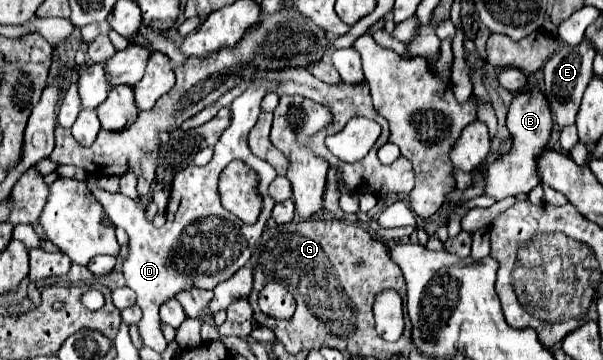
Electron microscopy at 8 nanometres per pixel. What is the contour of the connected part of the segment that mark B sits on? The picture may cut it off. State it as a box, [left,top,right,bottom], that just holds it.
[485,88,553,200]

